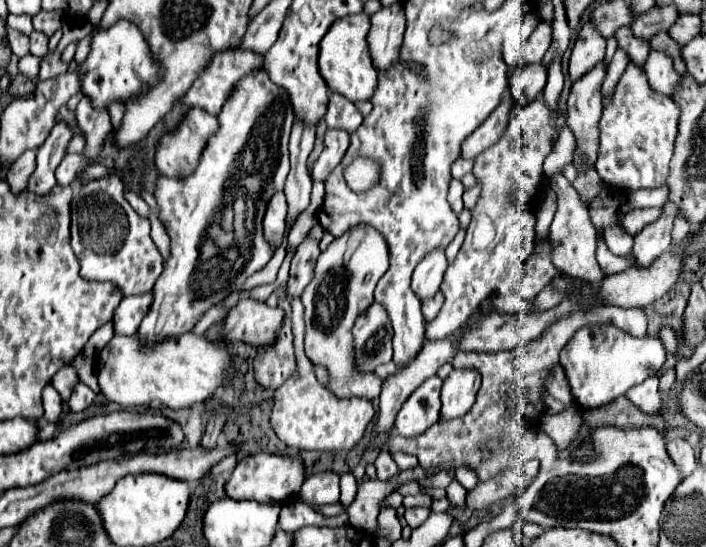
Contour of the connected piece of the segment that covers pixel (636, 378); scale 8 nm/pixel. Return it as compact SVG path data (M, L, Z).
M593 323L575 331L571 341L561 351L561 365L565 369L567 381L575 403L585 409L601 407L619 395L625 395L633 385L643 383L647 377L655 375L665 361L665 349L659 337L631 337L613 325Z

